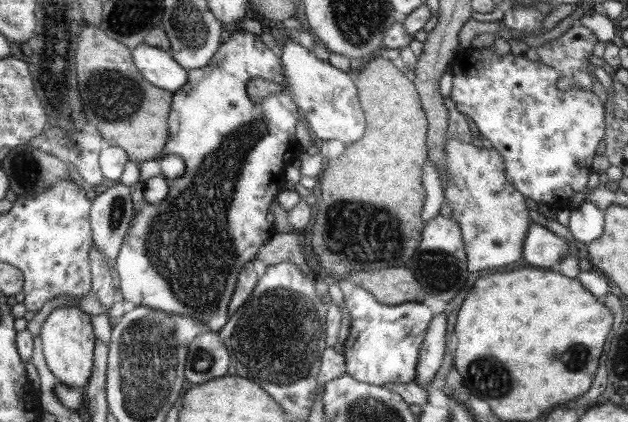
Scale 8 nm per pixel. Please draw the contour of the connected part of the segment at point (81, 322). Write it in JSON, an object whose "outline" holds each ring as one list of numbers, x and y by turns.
{"outline":[[61,306,56,308,49,314,46,318,45,323,41,329,40,338,42,341,42,350,46,359,46,364,48,365,49,371,60,381,61,384,65,384,67,386,73,387,73,385,79,385,79,389,81,390,81,385,87,385,87,381,89,381,89,377,91,377,91,369,93,369,93,347,96,347,95,343,95,335,93,335,93,325,91,322,91,316,85,312,85,310,81,310,81,307,78,306]]}

